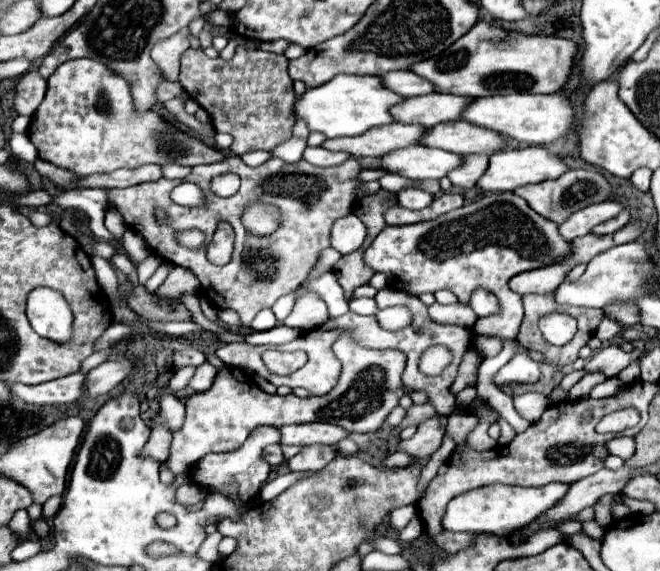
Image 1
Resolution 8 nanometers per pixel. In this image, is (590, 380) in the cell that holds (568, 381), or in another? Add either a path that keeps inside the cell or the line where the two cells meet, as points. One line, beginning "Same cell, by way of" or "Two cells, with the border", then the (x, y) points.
Two cells, with the border (568, 392), (570, 391), (570, 388), (572, 388), (572, 386), (576, 384), (576, 382), (579, 382), (588, 373)

